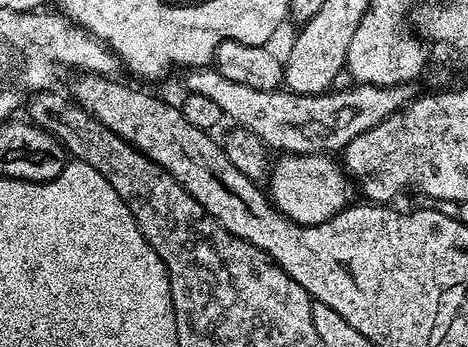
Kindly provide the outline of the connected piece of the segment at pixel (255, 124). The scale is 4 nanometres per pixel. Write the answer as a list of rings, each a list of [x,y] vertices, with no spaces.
[[[209,65],[194,67],[186,75],[189,75],[185,79],[189,86],[188,94],[215,101],[230,124],[255,133],[274,152],[295,155],[344,152],[348,143],[359,137],[359,133],[384,123],[387,117],[409,106],[419,95],[413,83],[399,84],[397,87],[362,83],[352,85],[346,91],[333,89],[324,95],[295,95],[288,89],[260,91],[251,89],[249,85],[239,85],[237,81],[227,81],[223,73]]]

